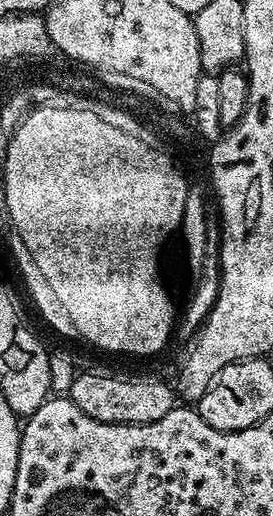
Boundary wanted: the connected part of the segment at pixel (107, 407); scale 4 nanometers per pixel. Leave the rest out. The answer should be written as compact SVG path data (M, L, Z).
M78 373L67 393L79 408L91 420L99 420L107 424L151 424L155 420L163 420L167 412L175 409L175 390L165 382L156 382L153 378L112 378L109 374Z

